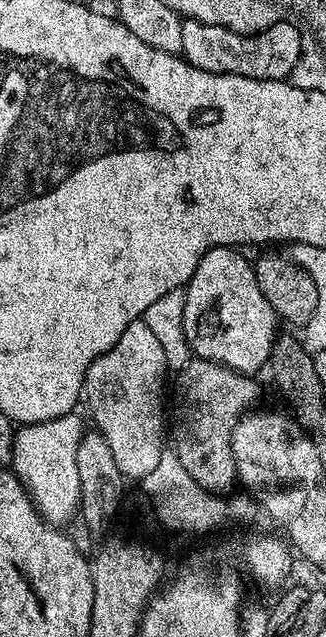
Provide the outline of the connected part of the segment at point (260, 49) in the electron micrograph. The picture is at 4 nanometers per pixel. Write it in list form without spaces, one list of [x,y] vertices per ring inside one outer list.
[[[194,18],[184,19],[181,28],[183,48],[180,57],[195,68],[212,74],[234,74],[255,80],[284,82],[292,75],[301,55],[301,33],[290,22],[277,22],[266,30],[260,30],[258,34],[231,32],[222,26],[203,24]]]

